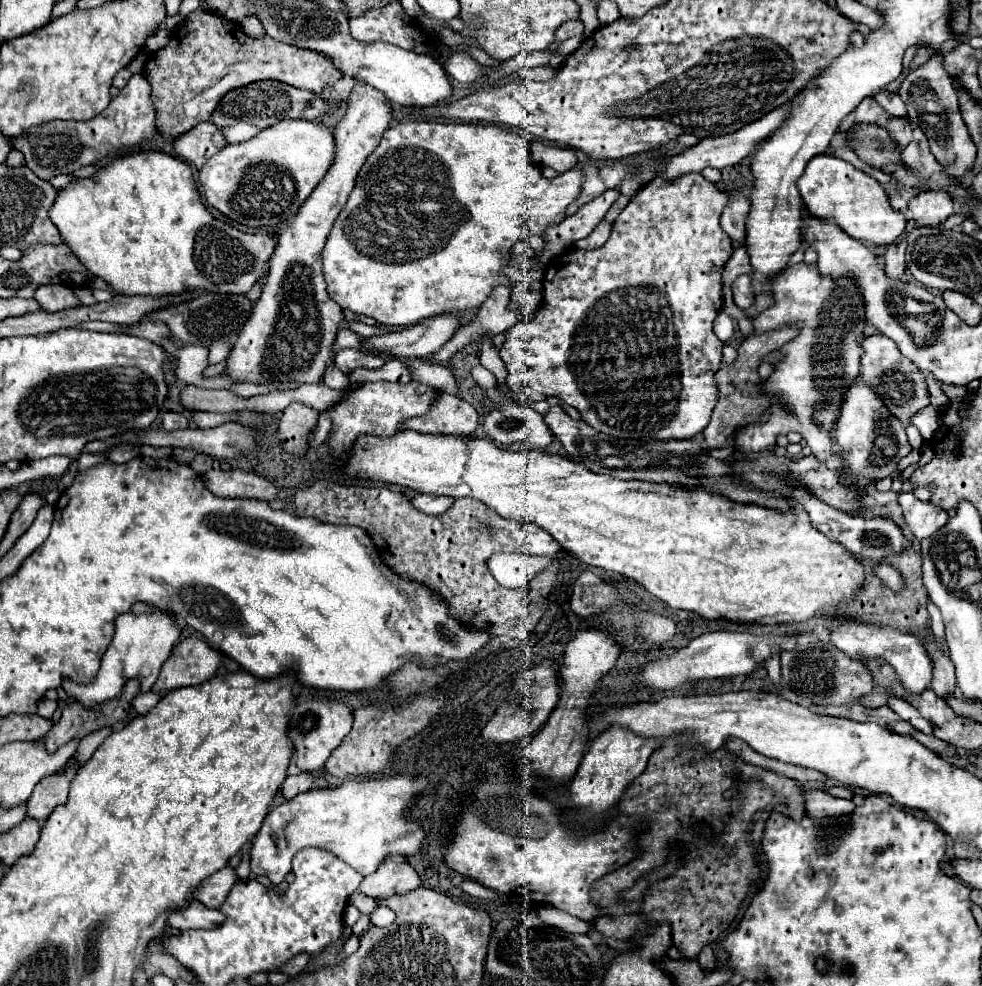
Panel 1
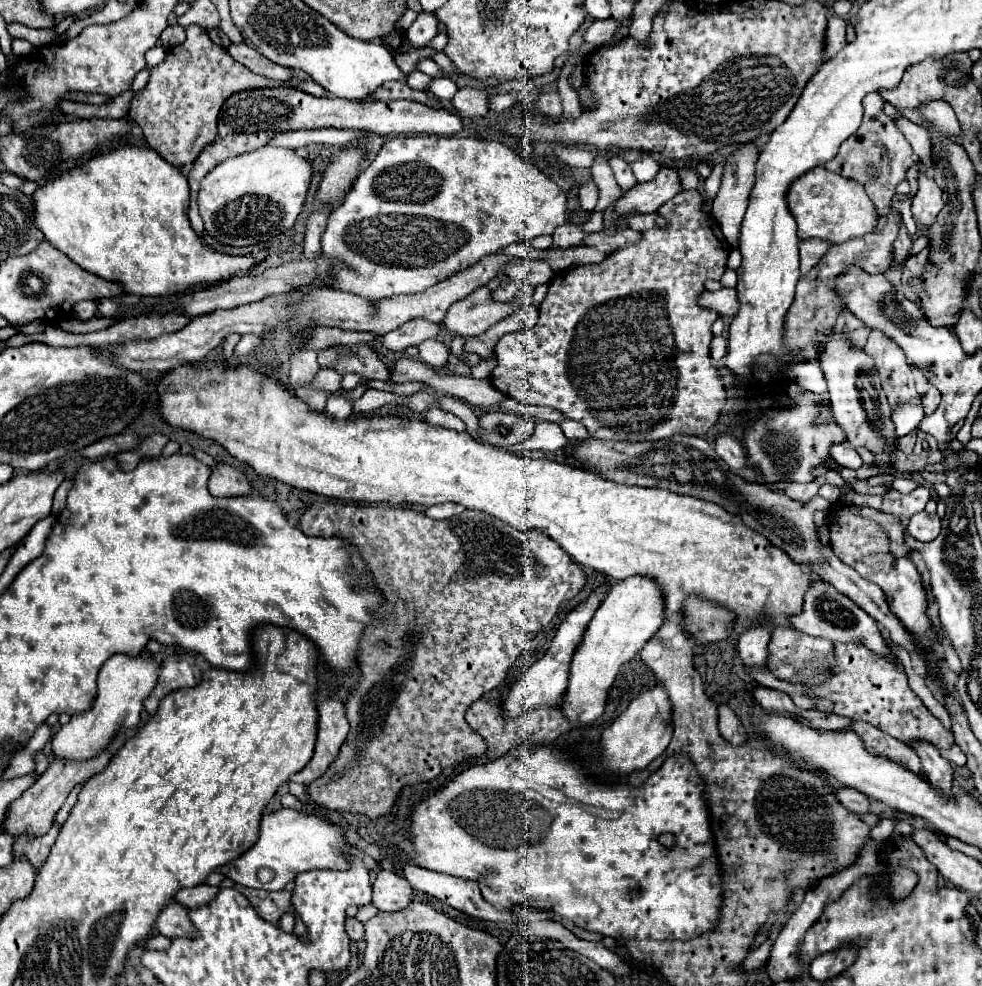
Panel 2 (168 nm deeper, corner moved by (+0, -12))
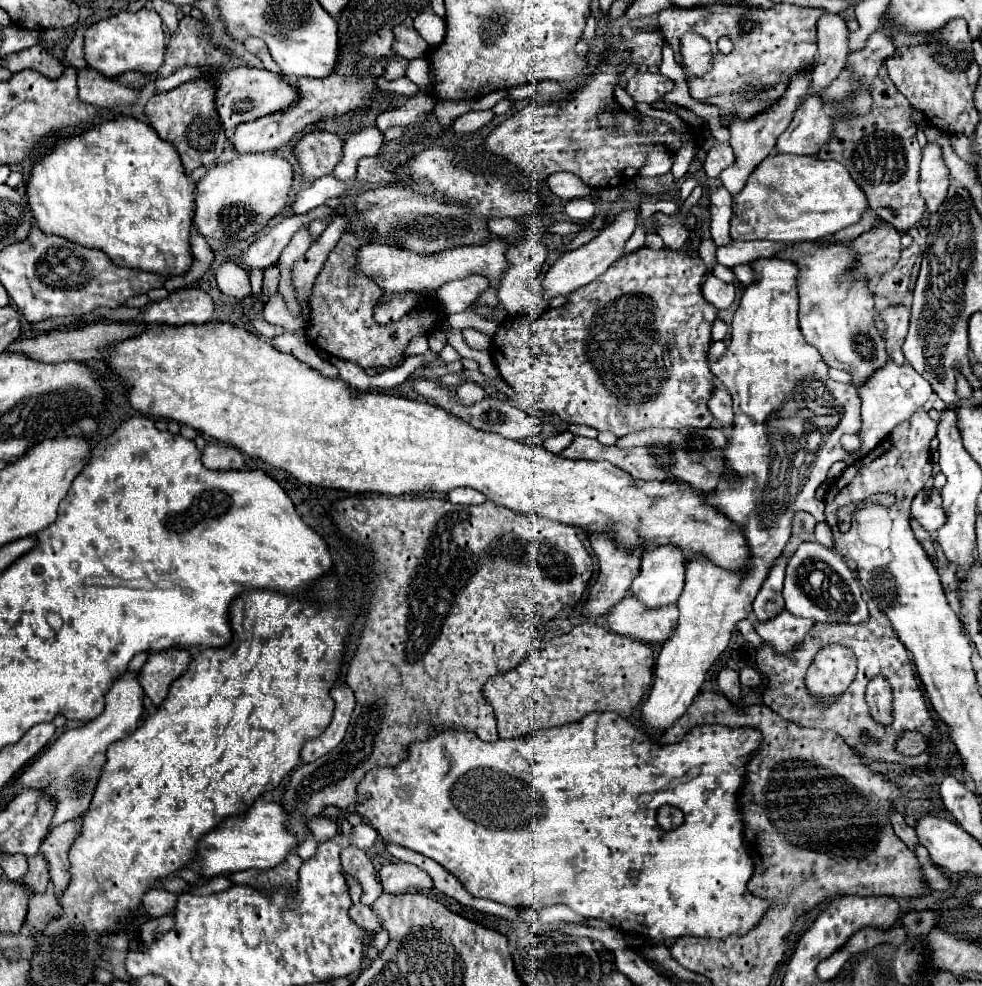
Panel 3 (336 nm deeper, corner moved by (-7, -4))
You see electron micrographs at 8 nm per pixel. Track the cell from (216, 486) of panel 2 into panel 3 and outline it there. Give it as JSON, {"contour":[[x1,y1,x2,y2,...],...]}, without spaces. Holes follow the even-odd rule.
{"contour":[[208,442,202,450,202,462,210,470,242,470,244,456,234,446,222,446,220,442]]}

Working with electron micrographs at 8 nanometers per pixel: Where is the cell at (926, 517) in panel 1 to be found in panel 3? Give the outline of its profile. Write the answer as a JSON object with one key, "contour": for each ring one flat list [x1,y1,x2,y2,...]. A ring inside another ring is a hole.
{"contour":[[920,490,912,500,912,518,916,518,924,530,936,532,944,526,944,510,940,492,936,490]]}

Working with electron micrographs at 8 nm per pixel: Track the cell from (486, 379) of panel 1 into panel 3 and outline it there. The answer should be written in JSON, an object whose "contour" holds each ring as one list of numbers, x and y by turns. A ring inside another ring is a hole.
{"contour":[[471,308,460,313,452,314,447,319,452,328,460,330,473,328,489,335,490,337,494,336,498,328,498,324,496,322,481,318,474,313]]}

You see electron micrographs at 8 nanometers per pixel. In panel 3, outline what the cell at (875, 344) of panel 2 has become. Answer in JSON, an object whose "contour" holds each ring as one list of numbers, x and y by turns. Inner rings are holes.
{"contour":[[896,304,896,306,888,306,886,310,880,312,880,318,886,322,886,350,888,356,898,362,904,364,904,354,902,354,902,344,908,332,908,322,910,322,910,310,904,304]]}

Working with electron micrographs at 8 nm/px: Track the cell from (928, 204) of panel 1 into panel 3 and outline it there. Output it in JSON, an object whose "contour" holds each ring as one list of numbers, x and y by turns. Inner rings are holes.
{"contour":[[928,142,922,152,920,164,920,194,926,200,926,208,934,214,944,202,948,190,948,166,942,160,942,150,938,144]]}

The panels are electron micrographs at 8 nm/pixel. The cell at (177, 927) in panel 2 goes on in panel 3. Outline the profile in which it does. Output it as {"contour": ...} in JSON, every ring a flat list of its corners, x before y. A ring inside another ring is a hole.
{"contour":[[154,886,154,888,150,888,150,890,142,896,142,906,144,906,144,910,148,912,148,916,160,918,160,916,166,916,166,914,172,914,172,912,174,912,176,900,178,900,176,894,170,894,170,892,166,892,164,888]]}

